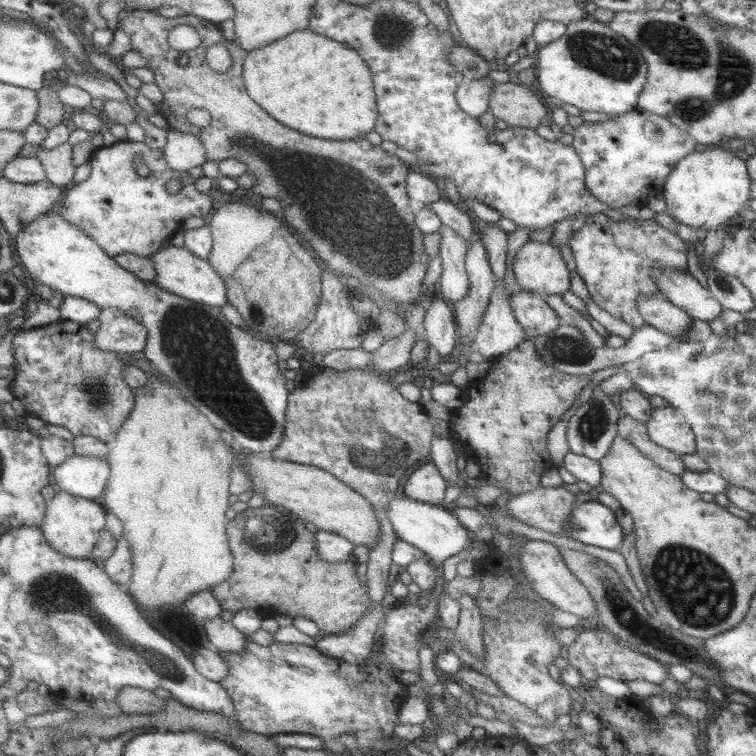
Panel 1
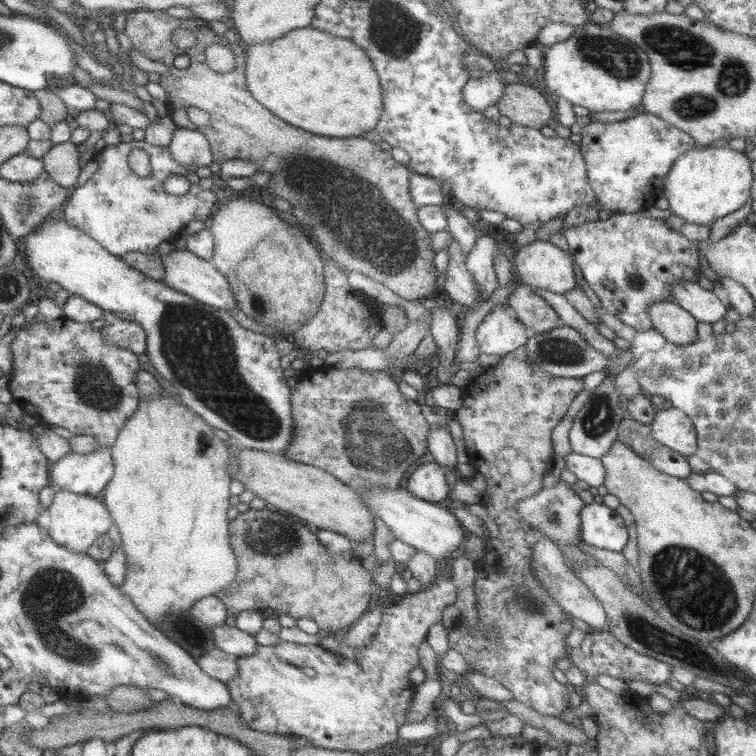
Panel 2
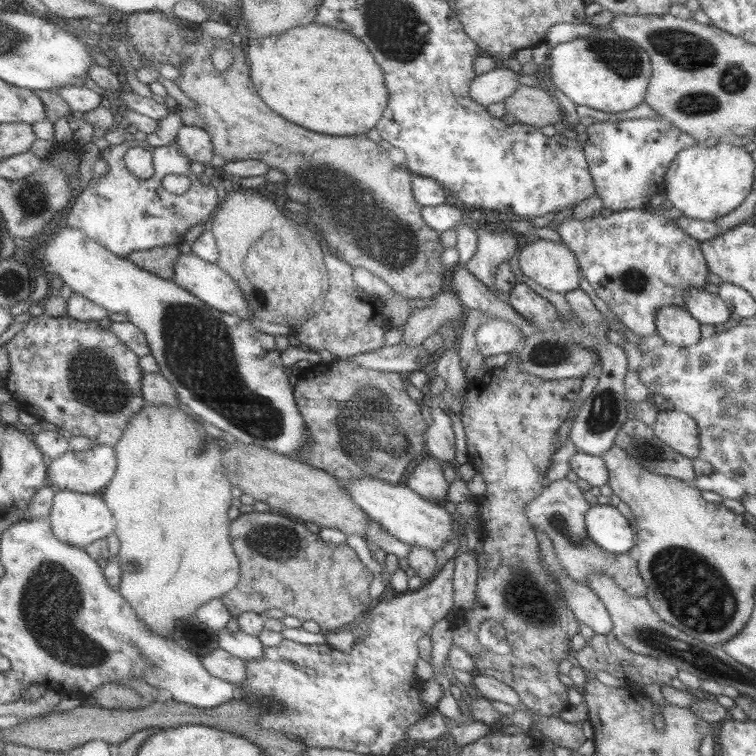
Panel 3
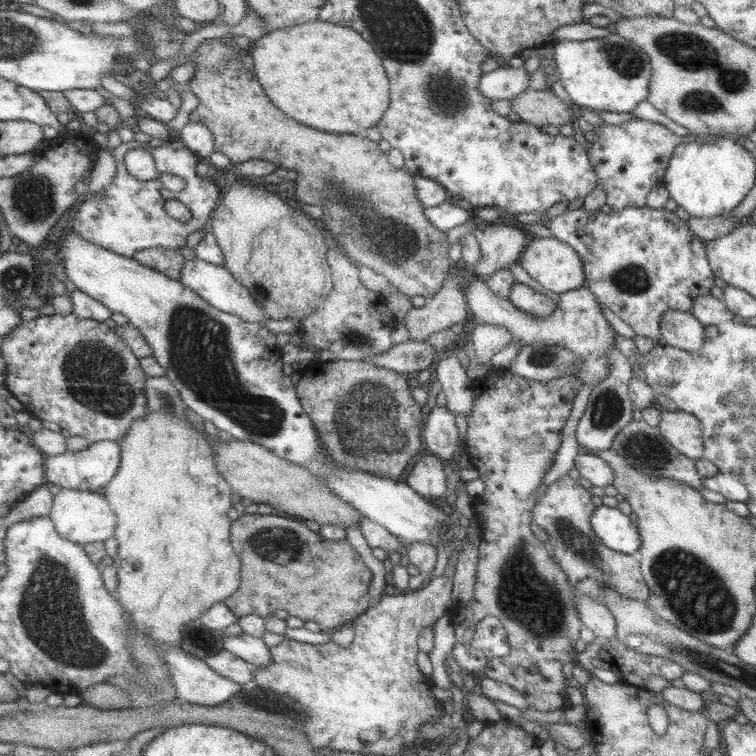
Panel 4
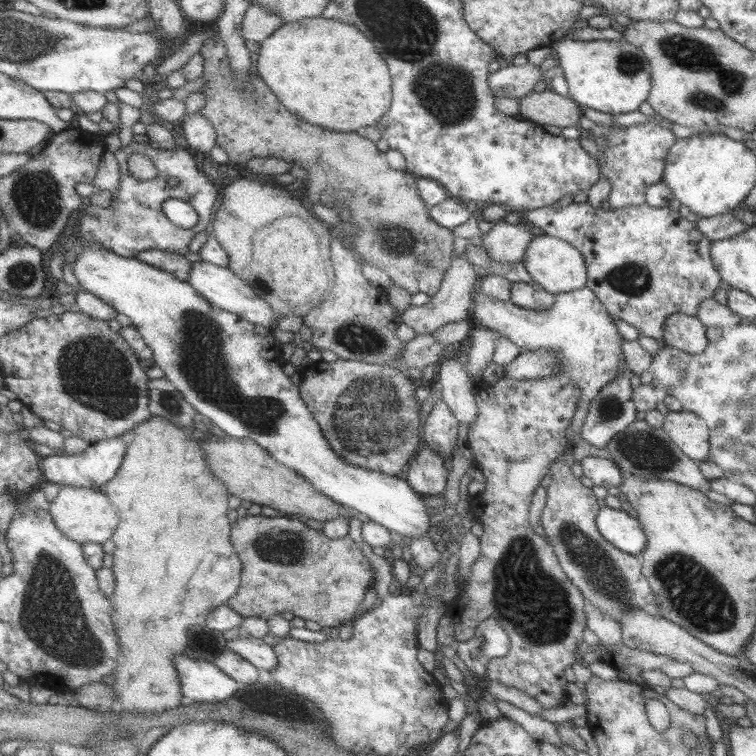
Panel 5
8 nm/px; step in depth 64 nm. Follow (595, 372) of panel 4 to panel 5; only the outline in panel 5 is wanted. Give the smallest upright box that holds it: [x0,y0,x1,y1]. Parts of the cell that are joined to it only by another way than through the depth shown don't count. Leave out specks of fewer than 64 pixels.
[472,286,626,439]

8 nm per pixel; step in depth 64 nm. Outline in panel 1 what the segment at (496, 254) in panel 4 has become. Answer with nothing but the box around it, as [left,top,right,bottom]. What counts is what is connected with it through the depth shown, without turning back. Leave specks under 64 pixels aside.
[451,239,496,388]

